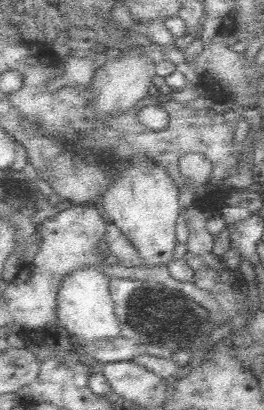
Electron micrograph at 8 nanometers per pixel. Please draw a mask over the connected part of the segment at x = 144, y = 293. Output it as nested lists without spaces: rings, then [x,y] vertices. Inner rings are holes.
[[[110,278],[109,291],[114,301],[114,314],[119,322],[119,336],[134,339],[142,349],[149,345],[167,347],[169,339],[173,353],[179,349],[197,353],[213,347],[214,343],[209,339],[215,328],[211,322],[212,313],[175,287],[169,289],[158,282]]]

